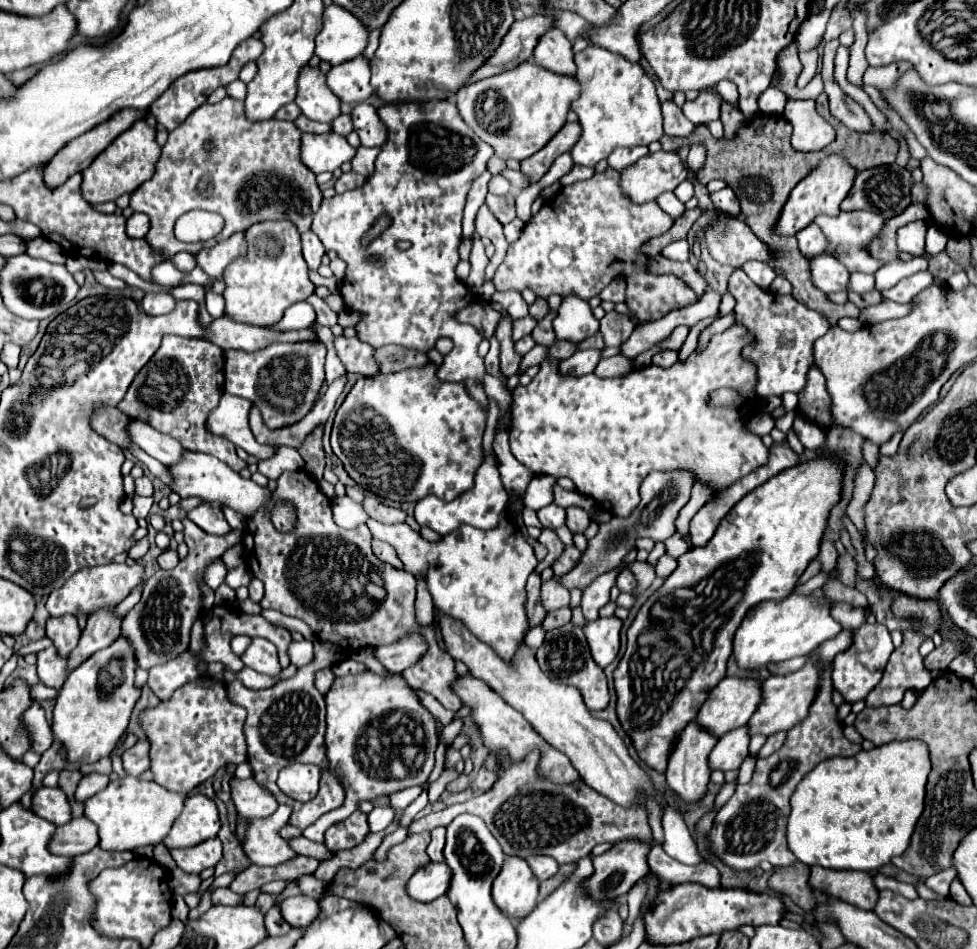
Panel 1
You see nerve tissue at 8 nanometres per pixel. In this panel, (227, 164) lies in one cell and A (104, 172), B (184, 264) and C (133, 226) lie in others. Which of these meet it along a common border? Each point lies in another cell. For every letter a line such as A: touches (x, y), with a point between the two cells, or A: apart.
A: touches (153, 174)
B: touches (183, 251)
C: touches (147, 217)

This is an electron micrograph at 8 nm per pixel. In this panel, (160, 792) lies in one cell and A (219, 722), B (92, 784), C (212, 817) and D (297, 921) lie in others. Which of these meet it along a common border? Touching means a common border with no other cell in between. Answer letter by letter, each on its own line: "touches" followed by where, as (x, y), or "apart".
A: touches (169, 789)
B: touches (95, 793)
C: touches (175, 818)
D: apart

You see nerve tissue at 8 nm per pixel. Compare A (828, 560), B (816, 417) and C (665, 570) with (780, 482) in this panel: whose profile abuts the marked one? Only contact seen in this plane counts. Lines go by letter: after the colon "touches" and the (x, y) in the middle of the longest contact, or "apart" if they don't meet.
A: touches (818, 550)
B: apart
C: touches (673, 570)

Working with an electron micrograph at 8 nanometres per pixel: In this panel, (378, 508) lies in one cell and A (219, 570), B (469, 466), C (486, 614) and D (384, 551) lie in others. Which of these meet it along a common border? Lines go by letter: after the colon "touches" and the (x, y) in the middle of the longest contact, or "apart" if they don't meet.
A: apart
B: touches (378, 497)
C: touches (385, 523)
D: apart

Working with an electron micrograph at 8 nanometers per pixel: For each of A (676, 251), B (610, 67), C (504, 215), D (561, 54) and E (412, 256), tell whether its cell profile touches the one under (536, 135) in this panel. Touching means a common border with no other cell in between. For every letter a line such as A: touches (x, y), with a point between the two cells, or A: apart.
A: apart
B: touches (581, 90)
C: apart
D: touches (550, 69)
E: touches (471, 128)

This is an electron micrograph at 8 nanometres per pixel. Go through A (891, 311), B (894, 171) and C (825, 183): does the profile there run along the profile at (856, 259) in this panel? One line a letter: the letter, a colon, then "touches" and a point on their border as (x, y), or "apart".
A: apart
B: touches (865, 209)
C: touches (826, 214)

